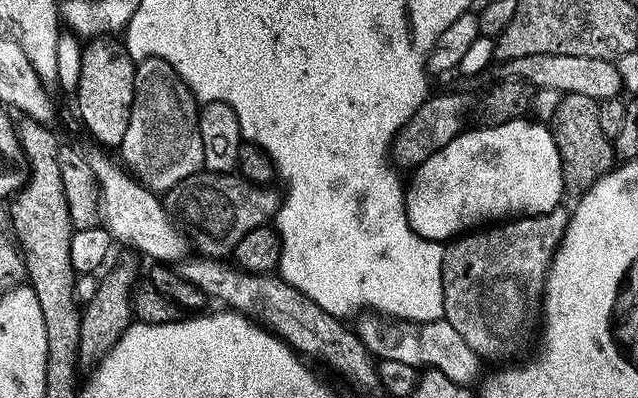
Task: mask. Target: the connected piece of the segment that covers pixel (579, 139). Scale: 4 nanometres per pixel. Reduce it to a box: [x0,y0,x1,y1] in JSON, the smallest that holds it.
[550,94,614,199]

